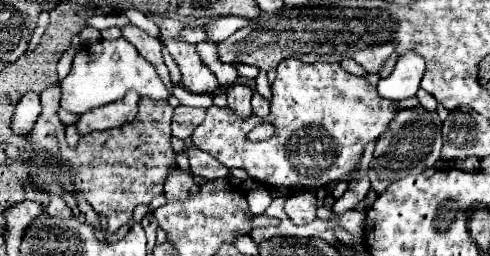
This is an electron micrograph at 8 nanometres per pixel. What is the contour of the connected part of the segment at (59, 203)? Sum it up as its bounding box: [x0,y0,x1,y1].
[46,193,72,219]

